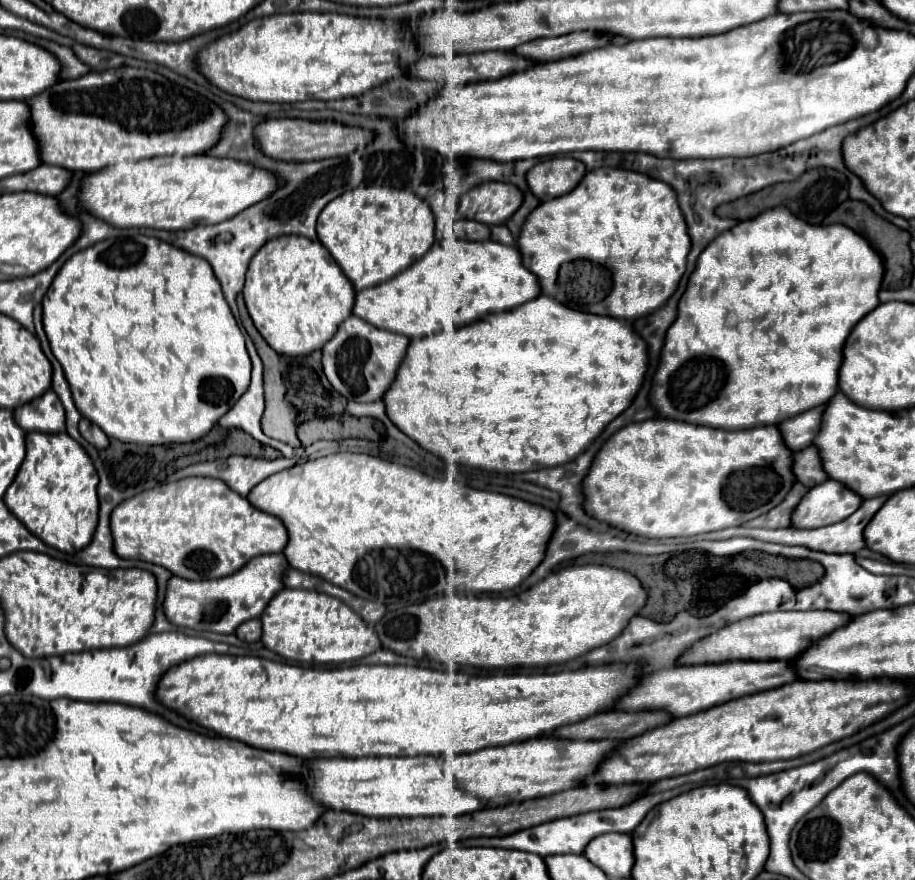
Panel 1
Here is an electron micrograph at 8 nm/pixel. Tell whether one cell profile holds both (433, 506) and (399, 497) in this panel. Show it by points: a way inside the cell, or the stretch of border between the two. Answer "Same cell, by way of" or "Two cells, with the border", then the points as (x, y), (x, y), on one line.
Same cell, by way of (407, 504)

